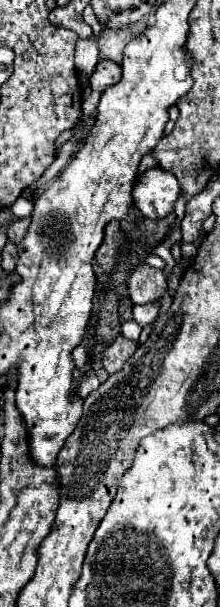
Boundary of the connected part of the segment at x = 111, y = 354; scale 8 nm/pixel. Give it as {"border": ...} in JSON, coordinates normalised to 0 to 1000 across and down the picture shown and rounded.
{"border":[[[536,554],[536,557],[518,560],[518,567],[482,573],[473,590],[464,590],[473,606],[491,610],[491,616],[536,613],[536,610],[564,603],[564,596],[618,580],[618,573],[627,573],[627,567],[609,567],[609,563],[591,563],[591,560],[555,560],[555,557]]]}

